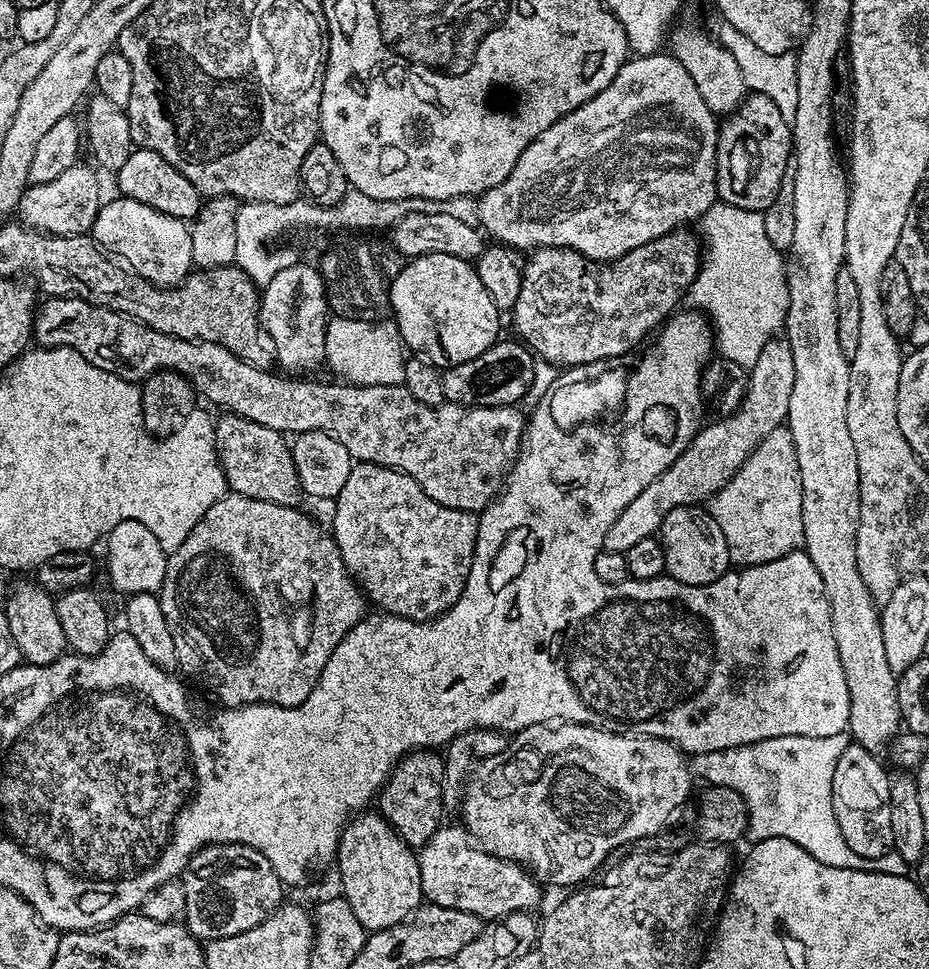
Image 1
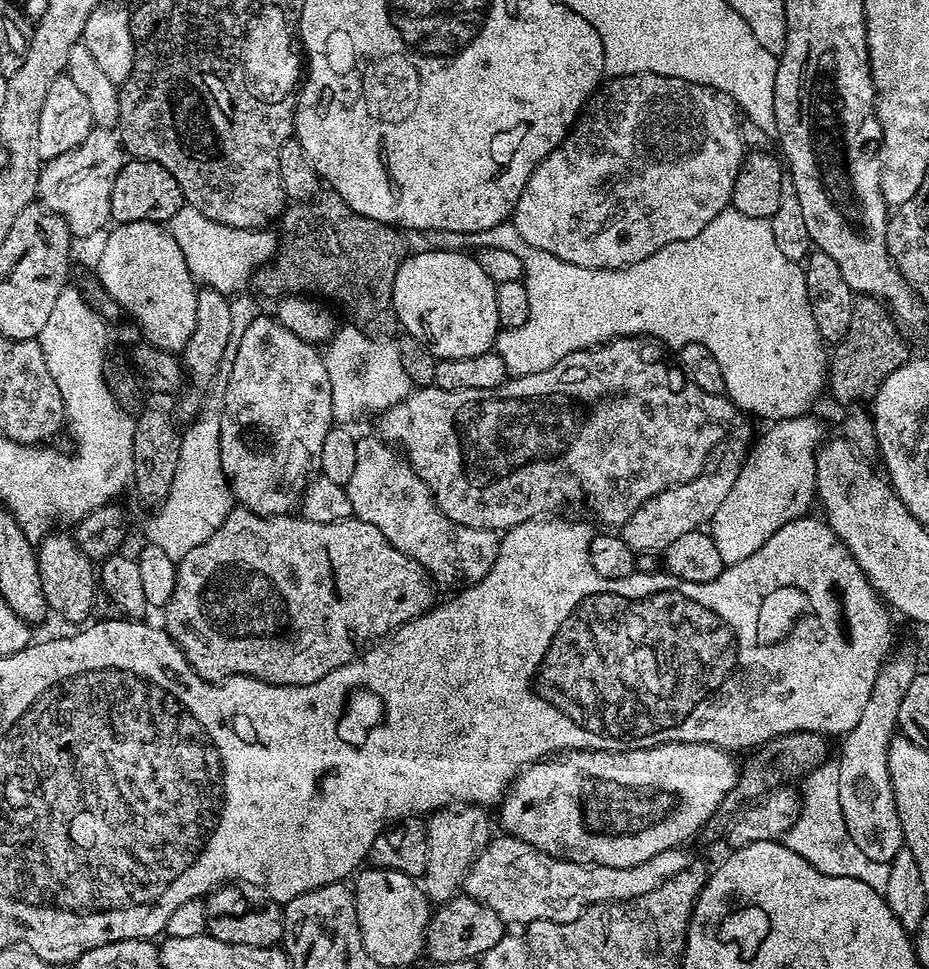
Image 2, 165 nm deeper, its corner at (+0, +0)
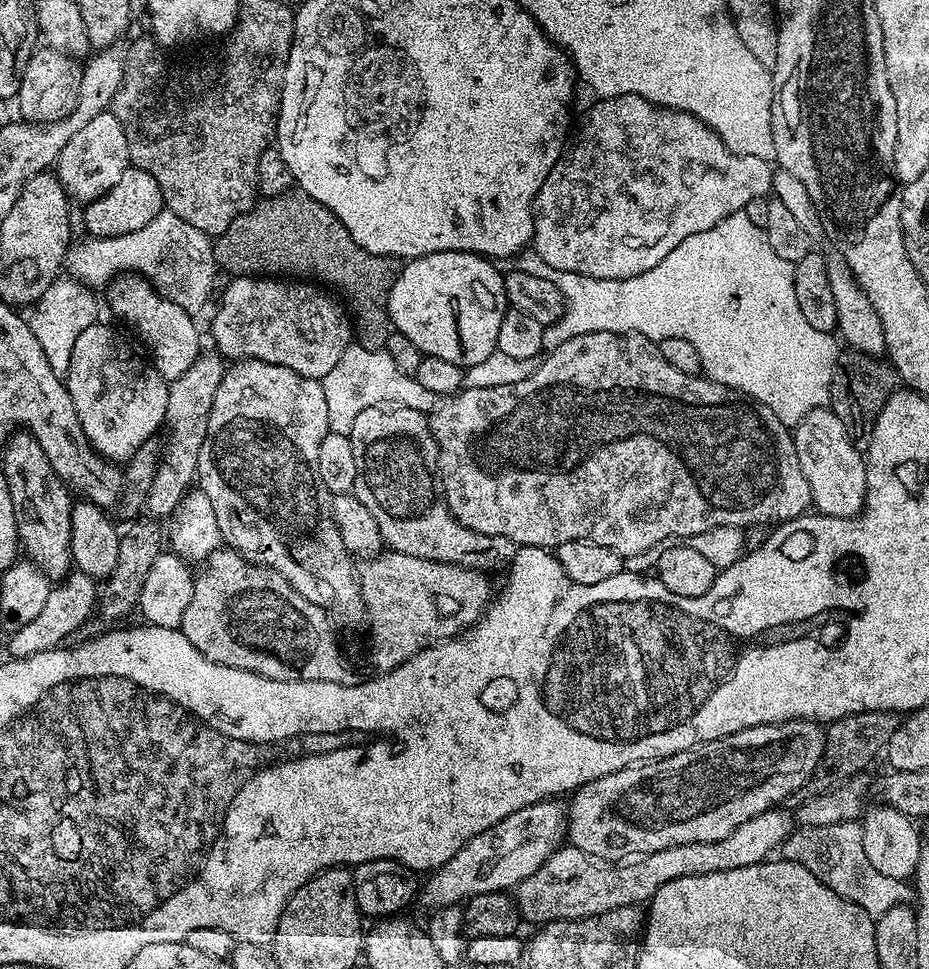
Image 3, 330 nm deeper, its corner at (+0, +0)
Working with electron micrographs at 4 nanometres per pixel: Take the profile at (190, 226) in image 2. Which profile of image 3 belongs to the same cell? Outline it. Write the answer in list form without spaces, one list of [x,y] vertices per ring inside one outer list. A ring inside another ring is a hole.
[[[163,211],[158,218],[153,218],[142,230],[134,230],[130,234],[118,234],[118,238],[95,238],[85,239],[85,244],[77,243],[69,251],[66,257],[67,267],[72,267],[71,275],[75,279],[85,283],[93,290],[107,289],[109,285],[121,274],[135,274],[144,277],[164,298],[177,303],[185,311],[196,314],[200,307],[208,300],[212,287],[216,284],[216,259],[212,253],[213,241],[202,230],[190,226],[190,222],[182,222],[178,214]]]

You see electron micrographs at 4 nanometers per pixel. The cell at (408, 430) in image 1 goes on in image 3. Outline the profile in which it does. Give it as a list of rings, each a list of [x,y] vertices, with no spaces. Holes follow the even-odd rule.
[[[637,332],[578,334],[569,340],[560,340],[557,345],[557,348],[548,357],[545,355],[539,361],[539,363],[541,362],[540,365],[538,363],[535,365],[533,372],[529,376],[522,378],[522,382],[514,382],[510,386],[490,386],[489,388],[465,387],[463,390],[457,392],[455,396],[445,399],[437,407],[436,411],[431,413],[430,423],[432,426],[432,436],[436,439],[440,447],[440,481],[444,487],[444,497],[448,503],[449,510],[452,511],[456,520],[462,522],[462,526],[466,526],[478,534],[505,536],[506,538],[510,538],[518,546],[527,546],[529,548],[547,548],[554,550],[562,542],[589,540],[590,542],[598,542],[598,546],[613,548],[620,556],[626,557],[633,556],[634,554],[642,554],[642,550],[650,550],[650,546],[664,544],[673,538],[687,538],[694,534],[706,534],[706,530],[714,530],[718,526],[734,526],[741,530],[749,530],[748,528],[754,527],[755,524],[775,526],[784,523],[786,520],[793,520],[794,518],[803,516],[813,507],[810,482],[806,482],[806,474],[802,474],[802,466],[798,464],[793,433],[790,431],[789,425],[783,424],[774,414],[774,410],[770,410],[770,406],[759,404],[758,401],[742,395],[738,390],[722,386],[718,382],[708,379],[703,374],[691,376],[690,374],[682,374],[682,370],[674,370],[674,366],[670,366],[670,362],[666,362],[666,358],[662,358],[659,343]]]

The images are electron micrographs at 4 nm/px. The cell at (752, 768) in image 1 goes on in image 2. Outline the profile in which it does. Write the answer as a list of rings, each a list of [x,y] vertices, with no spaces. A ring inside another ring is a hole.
[[[829,758],[816,765],[803,777],[799,785],[800,813],[798,822],[791,830],[791,839],[796,839],[794,849],[810,866],[814,866],[827,876],[846,876],[858,878],[870,886],[884,889],[888,881],[888,865],[875,864],[848,837],[846,822],[842,818],[842,802],[838,802],[838,770],[839,763]]]

